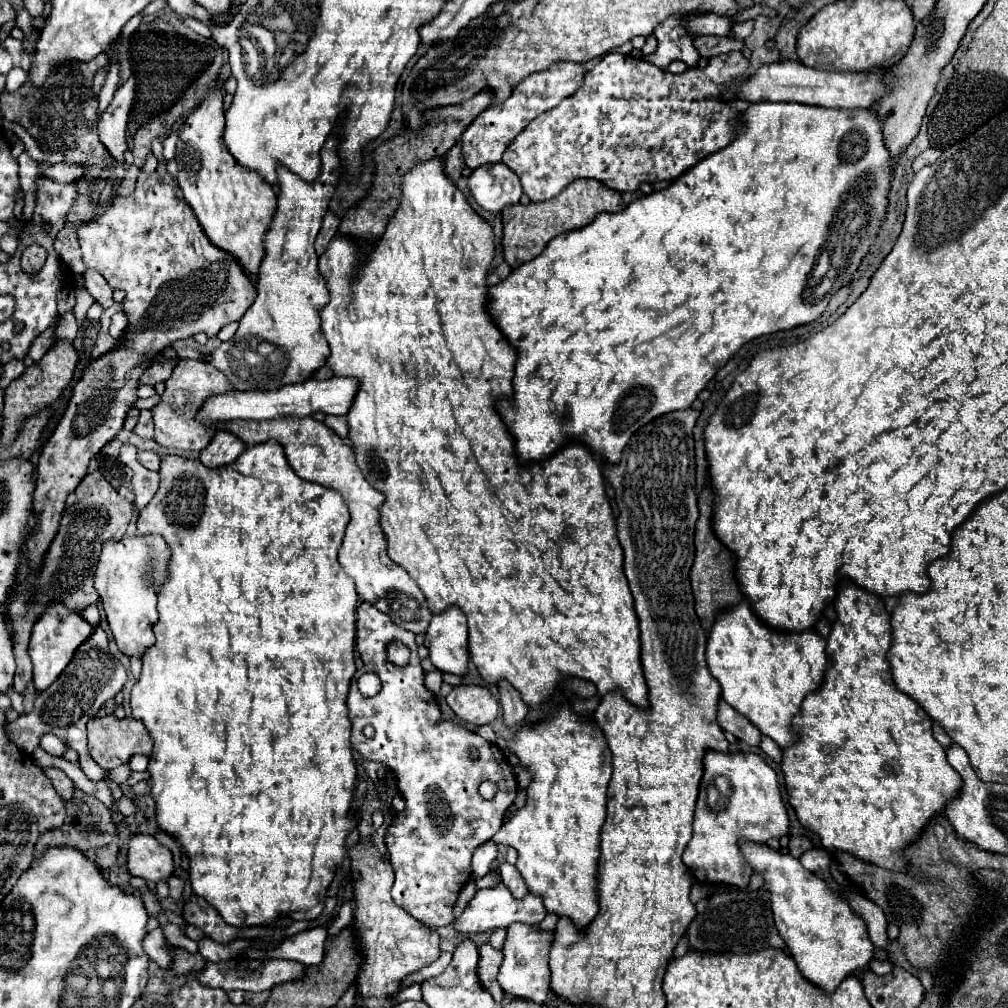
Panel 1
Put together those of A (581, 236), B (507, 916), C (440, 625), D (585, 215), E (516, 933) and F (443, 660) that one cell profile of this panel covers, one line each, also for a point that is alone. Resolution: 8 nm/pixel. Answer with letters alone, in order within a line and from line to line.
A
B
C F
D
E

